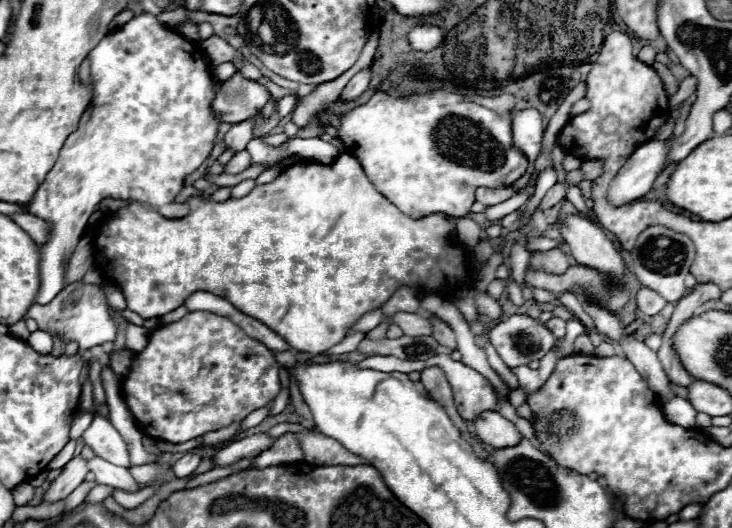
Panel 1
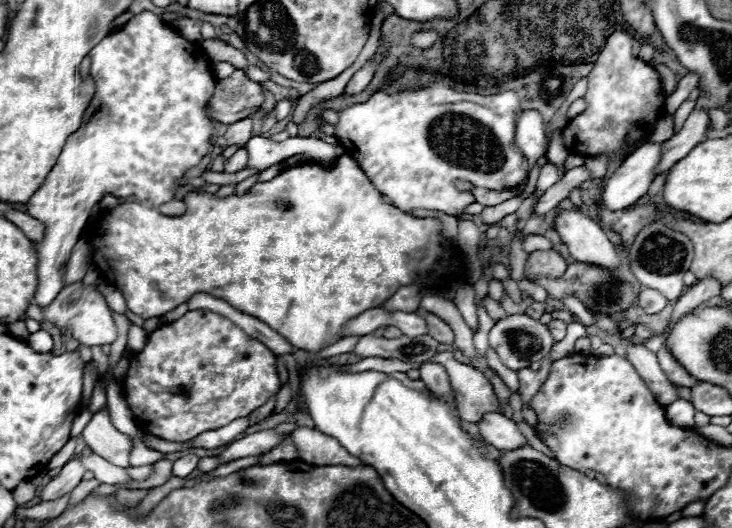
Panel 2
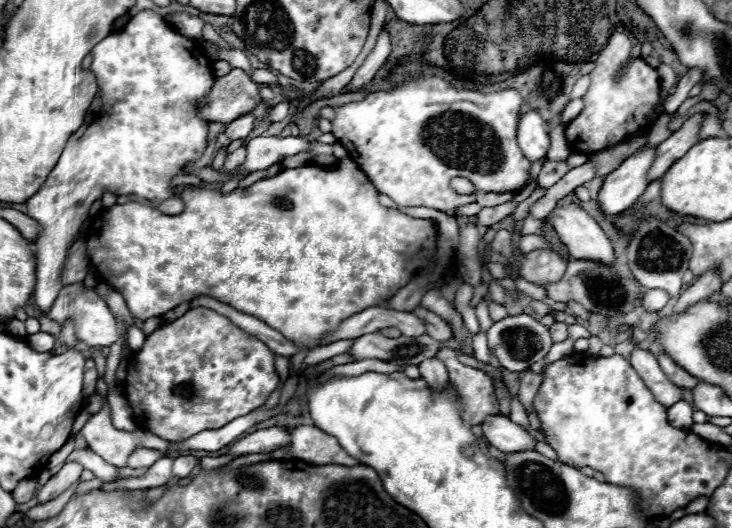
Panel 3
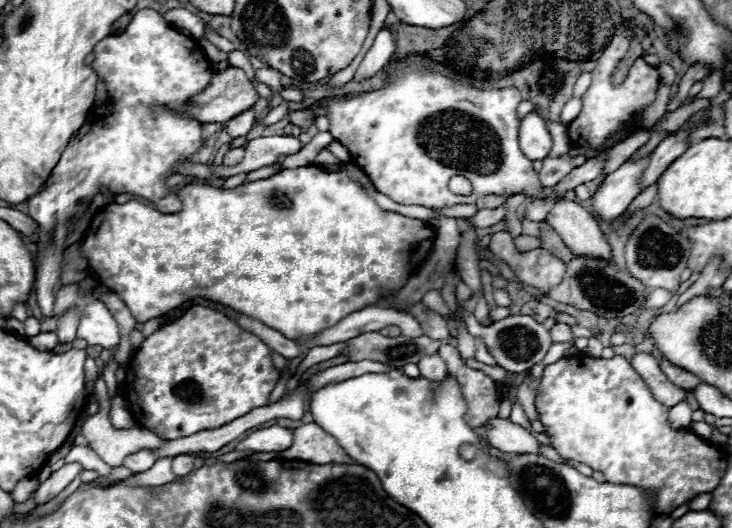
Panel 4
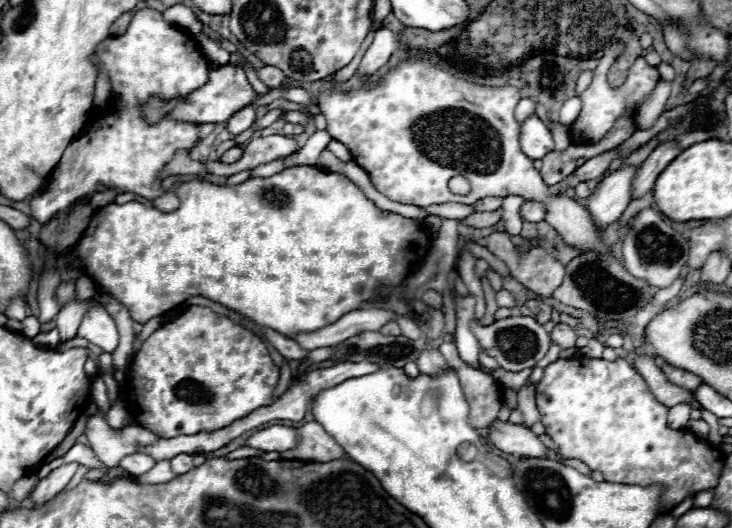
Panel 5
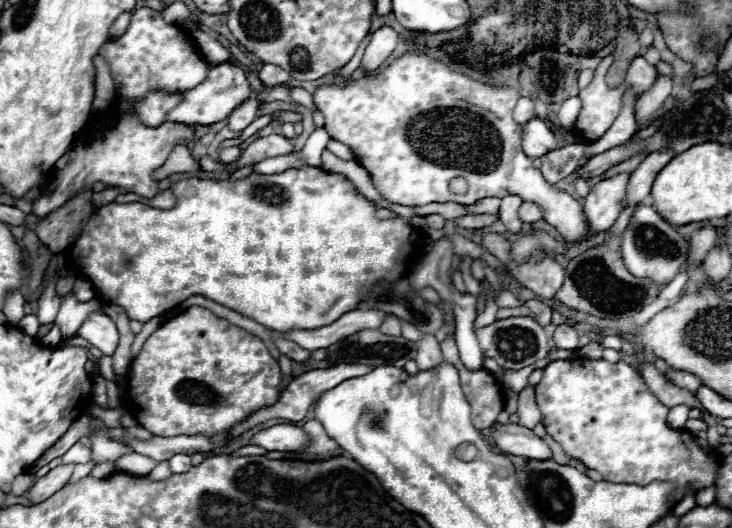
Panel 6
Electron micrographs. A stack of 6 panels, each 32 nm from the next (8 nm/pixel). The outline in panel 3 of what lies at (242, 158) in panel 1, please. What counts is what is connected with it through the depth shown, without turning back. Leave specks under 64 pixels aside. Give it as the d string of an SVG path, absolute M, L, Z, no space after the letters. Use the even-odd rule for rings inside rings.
M238 148L238 150L232 152L230 156L226 156L224 168L226 168L226 170L236 170L236 168L240 168L240 166L244 164L244 160L246 160L246 150L244 150L244 148Z

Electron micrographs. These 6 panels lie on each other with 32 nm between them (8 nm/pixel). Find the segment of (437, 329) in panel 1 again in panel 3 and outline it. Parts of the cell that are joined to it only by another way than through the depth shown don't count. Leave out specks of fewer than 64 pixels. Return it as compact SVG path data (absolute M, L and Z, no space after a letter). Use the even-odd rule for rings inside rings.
M418 306L412 312L426 322L426 334L430 334L434 340L438 340L438 342L450 342L454 338L450 326L440 316L436 316L434 312L430 312L430 310L422 308L422 306Z

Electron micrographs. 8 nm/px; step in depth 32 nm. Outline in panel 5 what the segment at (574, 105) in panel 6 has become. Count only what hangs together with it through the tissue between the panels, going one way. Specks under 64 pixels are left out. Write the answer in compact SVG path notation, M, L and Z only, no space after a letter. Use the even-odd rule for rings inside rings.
M578 96L570 98L568 102L564 102L564 106L562 106L562 110L560 110L560 124L570 126L570 124L578 118L580 108L582 108L582 104L580 104L580 98L578 98Z

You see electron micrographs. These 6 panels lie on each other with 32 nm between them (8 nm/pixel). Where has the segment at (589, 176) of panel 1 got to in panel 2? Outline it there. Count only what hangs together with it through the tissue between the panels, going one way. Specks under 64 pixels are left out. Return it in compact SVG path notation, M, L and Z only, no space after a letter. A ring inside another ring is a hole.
M600 155L587 158L585 162L588 162L588 169L591 171L592 178L602 178L608 170L610 158L606 155Z

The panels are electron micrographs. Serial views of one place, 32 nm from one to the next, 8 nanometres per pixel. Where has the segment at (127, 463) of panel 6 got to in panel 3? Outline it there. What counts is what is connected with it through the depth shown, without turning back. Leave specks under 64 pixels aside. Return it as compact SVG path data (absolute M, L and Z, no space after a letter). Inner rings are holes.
M136 448L130 458L128 458L128 466L130 468L148 468L152 466L156 460L160 460L162 454L158 450L150 450L150 448Z

